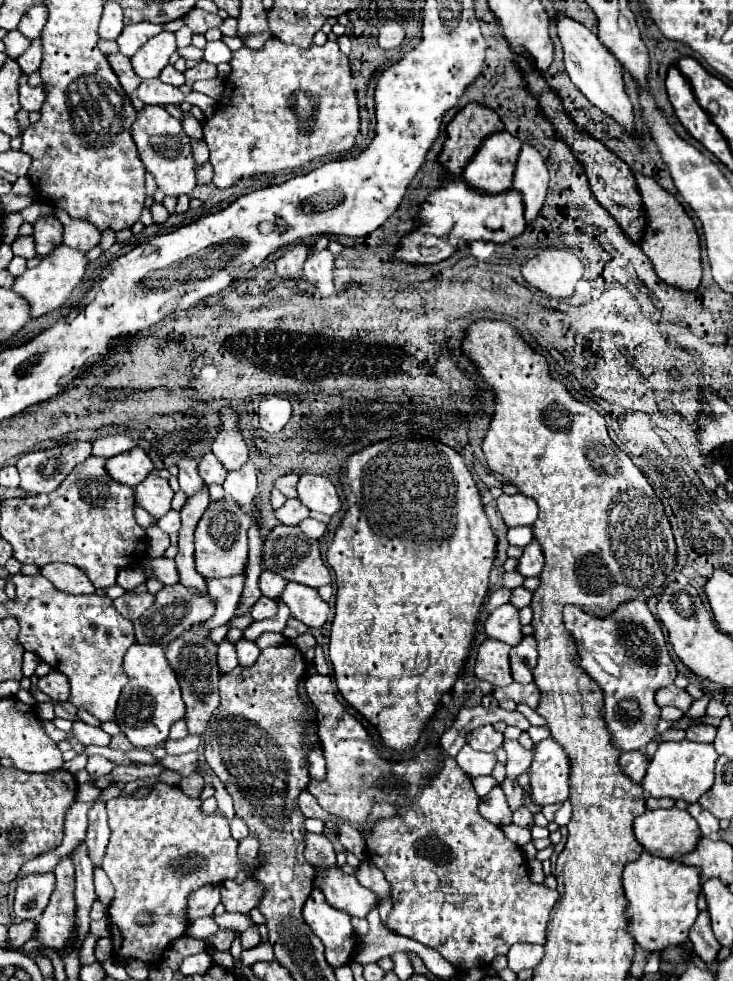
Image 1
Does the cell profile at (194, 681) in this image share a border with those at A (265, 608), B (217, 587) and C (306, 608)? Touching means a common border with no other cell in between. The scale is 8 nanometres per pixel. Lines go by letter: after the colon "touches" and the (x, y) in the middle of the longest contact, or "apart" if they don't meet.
A: apart
B: touches (199, 629)
C: apart

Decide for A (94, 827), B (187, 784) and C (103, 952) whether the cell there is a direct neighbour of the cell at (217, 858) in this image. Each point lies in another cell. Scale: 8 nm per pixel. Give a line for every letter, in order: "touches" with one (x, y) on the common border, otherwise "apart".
A: touches (109, 833)
B: touches (187, 795)
C: touches (112, 946)

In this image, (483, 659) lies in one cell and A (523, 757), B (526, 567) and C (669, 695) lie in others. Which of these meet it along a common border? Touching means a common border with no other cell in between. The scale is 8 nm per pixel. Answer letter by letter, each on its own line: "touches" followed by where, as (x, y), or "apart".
A: apart
B: apart
C: apart

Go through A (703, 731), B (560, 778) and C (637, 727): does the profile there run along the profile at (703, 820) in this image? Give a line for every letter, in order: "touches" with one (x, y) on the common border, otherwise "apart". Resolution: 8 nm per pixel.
A: apart
B: apart
C: apart

